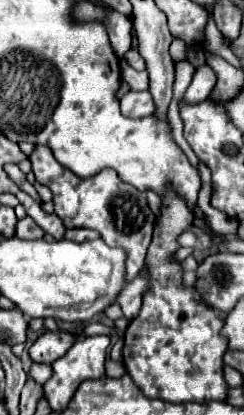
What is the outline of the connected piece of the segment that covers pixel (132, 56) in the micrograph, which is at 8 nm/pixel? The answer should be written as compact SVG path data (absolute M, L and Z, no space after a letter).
M130 47L130 49L128 49L128 53L124 55L124 61L126 61L130 67L134 67L136 71L144 71L144 69L146 69L146 63L144 63L144 59L142 59L142 55L140 55L140 51L138 51L136 47Z

